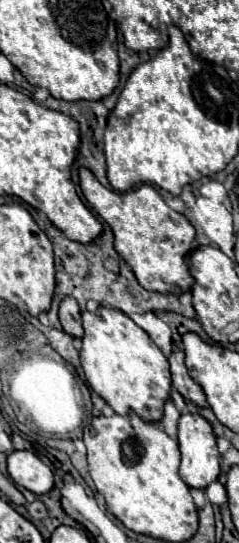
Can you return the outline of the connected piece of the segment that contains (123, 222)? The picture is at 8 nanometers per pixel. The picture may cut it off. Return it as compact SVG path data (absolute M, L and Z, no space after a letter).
M79 168L79 186L89 206L111 226L117 254L131 266L137 282L145 290L161 294L191 290L195 280L189 274L187 254L195 242L195 228L183 214L171 210L153 186L141 184L127 192L115 192L105 188L87 168Z

